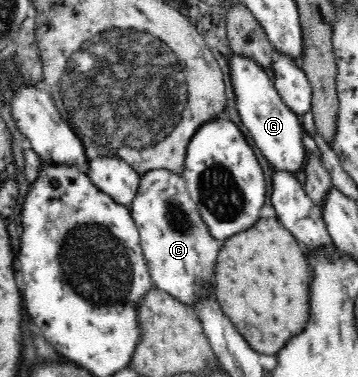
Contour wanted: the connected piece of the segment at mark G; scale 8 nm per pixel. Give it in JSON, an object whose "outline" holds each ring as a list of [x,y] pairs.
{"outline":[[[231,55],[231,79],[236,95],[236,106],[243,126],[249,132],[255,147],[277,173],[291,173],[303,182],[303,169],[308,161],[304,145],[304,129],[297,118],[283,103],[274,82],[254,61]]]}

